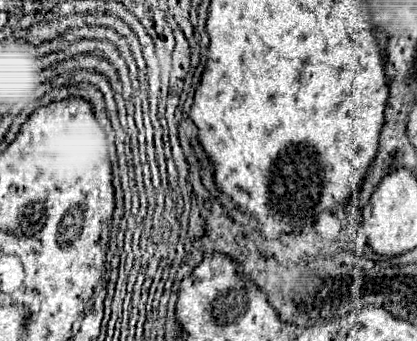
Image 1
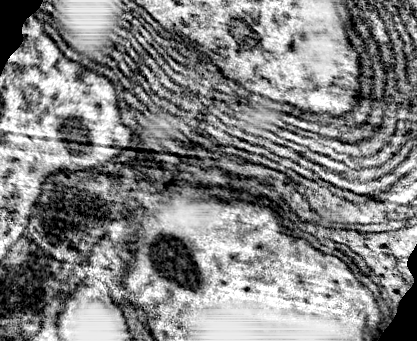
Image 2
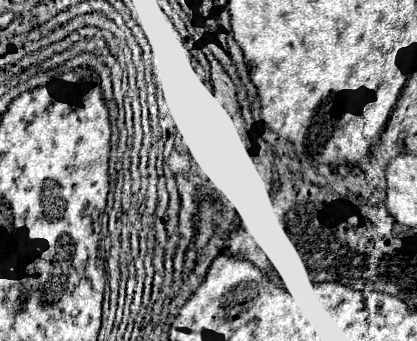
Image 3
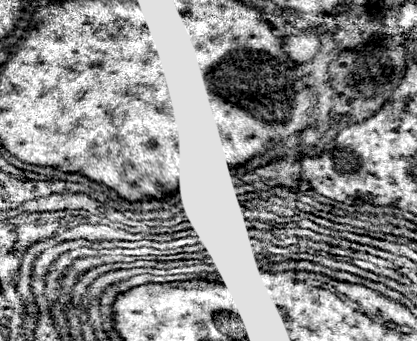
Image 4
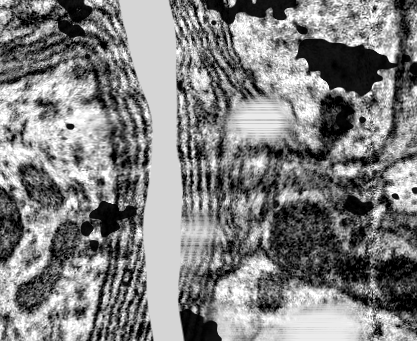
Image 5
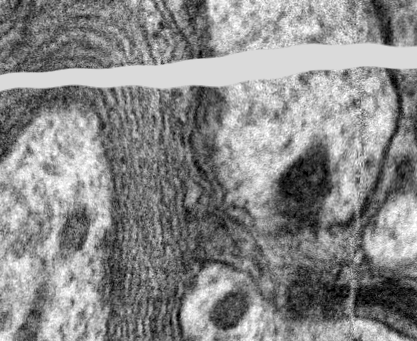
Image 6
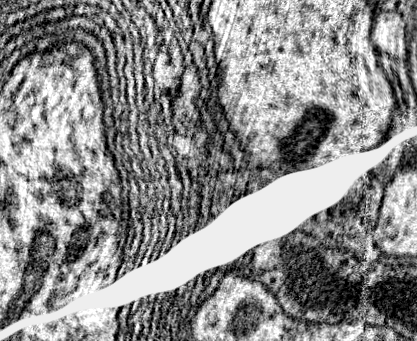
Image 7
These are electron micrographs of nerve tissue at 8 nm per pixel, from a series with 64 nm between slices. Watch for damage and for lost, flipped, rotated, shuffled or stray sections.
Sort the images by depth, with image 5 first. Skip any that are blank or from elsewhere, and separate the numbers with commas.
5, 3, 7, 2, 6, 1, 4

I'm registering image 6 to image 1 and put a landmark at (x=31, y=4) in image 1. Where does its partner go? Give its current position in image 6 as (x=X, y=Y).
(x=24, y=5)

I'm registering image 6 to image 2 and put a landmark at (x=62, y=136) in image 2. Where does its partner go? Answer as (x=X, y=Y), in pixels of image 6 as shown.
(x=239, y=319)

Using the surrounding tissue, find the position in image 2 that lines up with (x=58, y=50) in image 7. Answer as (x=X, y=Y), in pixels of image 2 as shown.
(x=363, y=91)

